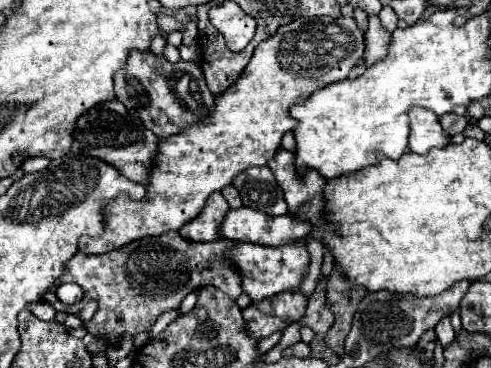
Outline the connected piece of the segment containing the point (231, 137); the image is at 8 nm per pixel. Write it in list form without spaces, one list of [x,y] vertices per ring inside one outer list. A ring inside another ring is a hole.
[[[312,17],[312,19],[296,19],[284,27],[280,27],[268,41],[262,41],[238,77],[224,93],[214,97],[216,107],[210,111],[210,115],[202,123],[190,125],[184,133],[178,133],[174,137],[166,137],[158,141],[158,151],[154,155],[154,167],[148,173],[146,195],[140,201],[132,201],[128,195],[118,195],[112,201],[106,201],[104,209],[104,233],[98,239],[80,237],[78,239],[78,251],[86,255],[102,255],[112,249],[120,249],[122,245],[128,245],[136,239],[150,237],[150,235],[162,235],[166,231],[176,231],[184,223],[192,221],[204,205],[210,193],[220,191],[222,187],[230,185],[236,173],[244,171],[250,165],[266,165],[276,149],[280,147],[280,139],[284,133],[292,131],[296,127],[296,121],[290,117],[290,105],[306,101],[314,91],[342,81],[348,77],[350,69],[356,65],[356,61],[364,55],[364,35],[356,27],[352,17]]]

